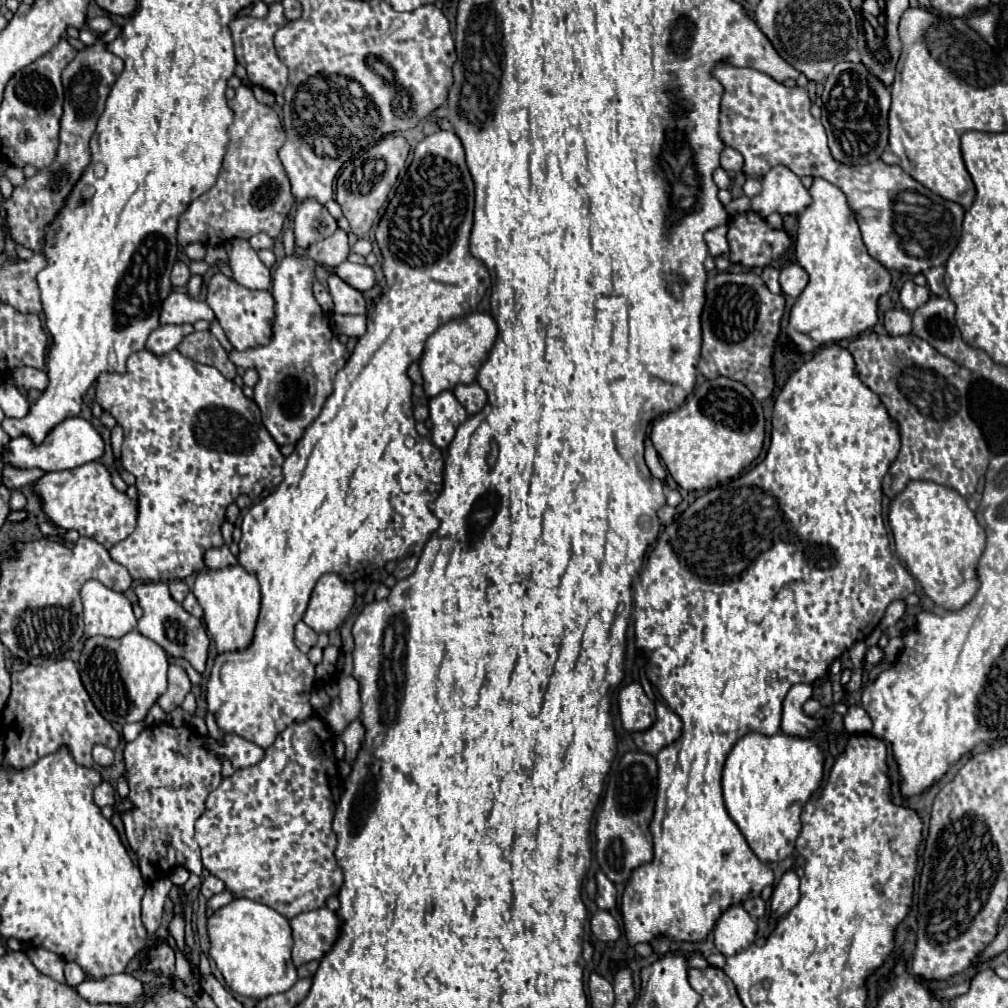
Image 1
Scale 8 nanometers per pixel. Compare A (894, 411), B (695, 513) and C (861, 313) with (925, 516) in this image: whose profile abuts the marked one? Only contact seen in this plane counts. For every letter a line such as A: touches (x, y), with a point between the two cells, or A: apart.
A: touches (933, 482)
B: touches (901, 561)
C: apart

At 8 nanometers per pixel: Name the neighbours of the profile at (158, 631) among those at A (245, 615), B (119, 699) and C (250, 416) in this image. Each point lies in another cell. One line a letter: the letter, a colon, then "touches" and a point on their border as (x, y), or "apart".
A: touches (206, 629)
B: touches (152, 640)
C: touches (153, 581)

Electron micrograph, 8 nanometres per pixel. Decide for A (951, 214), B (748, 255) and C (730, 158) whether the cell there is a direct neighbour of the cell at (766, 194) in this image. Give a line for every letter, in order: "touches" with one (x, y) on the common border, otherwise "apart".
A: touches (783, 166)
B: touches (758, 214)
C: apart

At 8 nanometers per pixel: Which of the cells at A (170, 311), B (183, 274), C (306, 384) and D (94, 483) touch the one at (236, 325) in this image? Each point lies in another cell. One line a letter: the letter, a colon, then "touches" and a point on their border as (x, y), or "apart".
A: touches (210, 307)
B: apart
C: touches (272, 328)
D: apart

